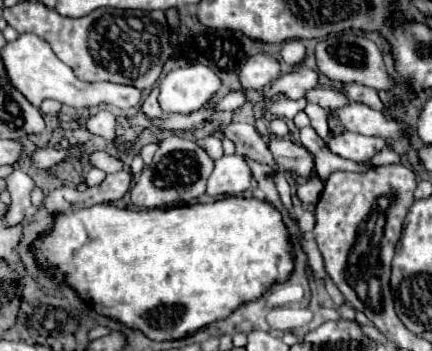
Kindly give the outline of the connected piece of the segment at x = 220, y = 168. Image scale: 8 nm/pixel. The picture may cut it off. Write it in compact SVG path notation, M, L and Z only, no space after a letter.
M239 154L215 160L215 170L207 182L209 196L237 196L249 188L251 168Z

